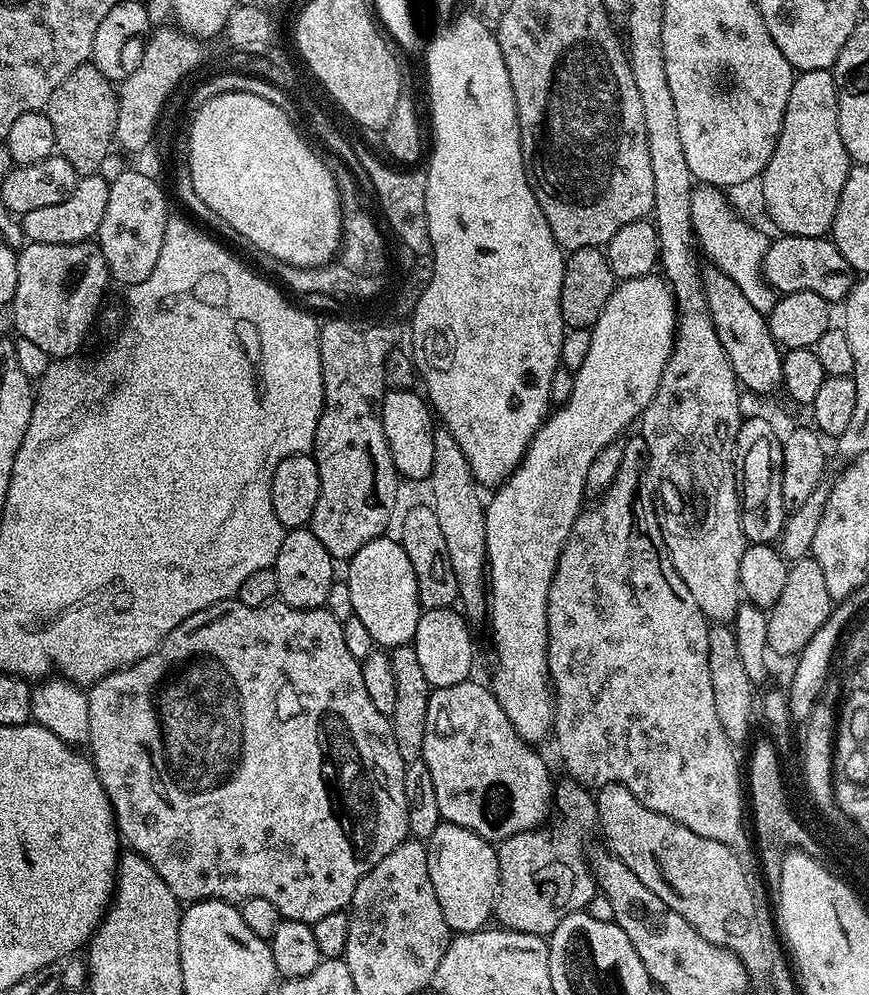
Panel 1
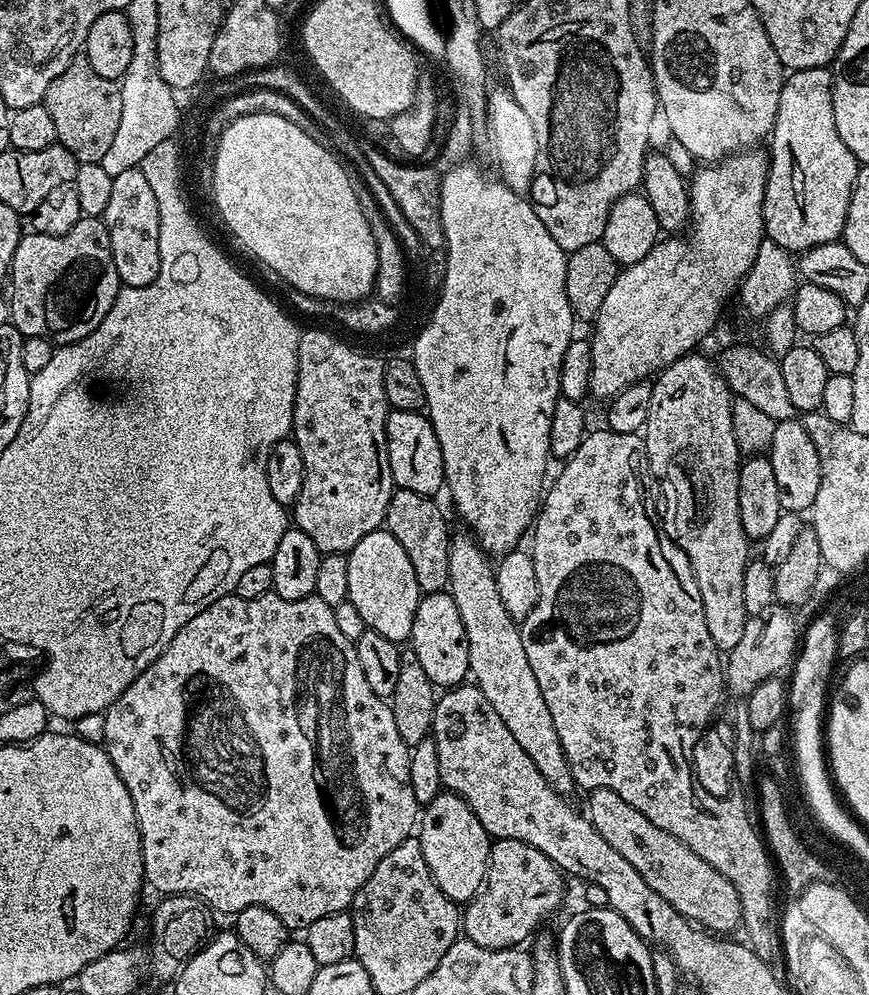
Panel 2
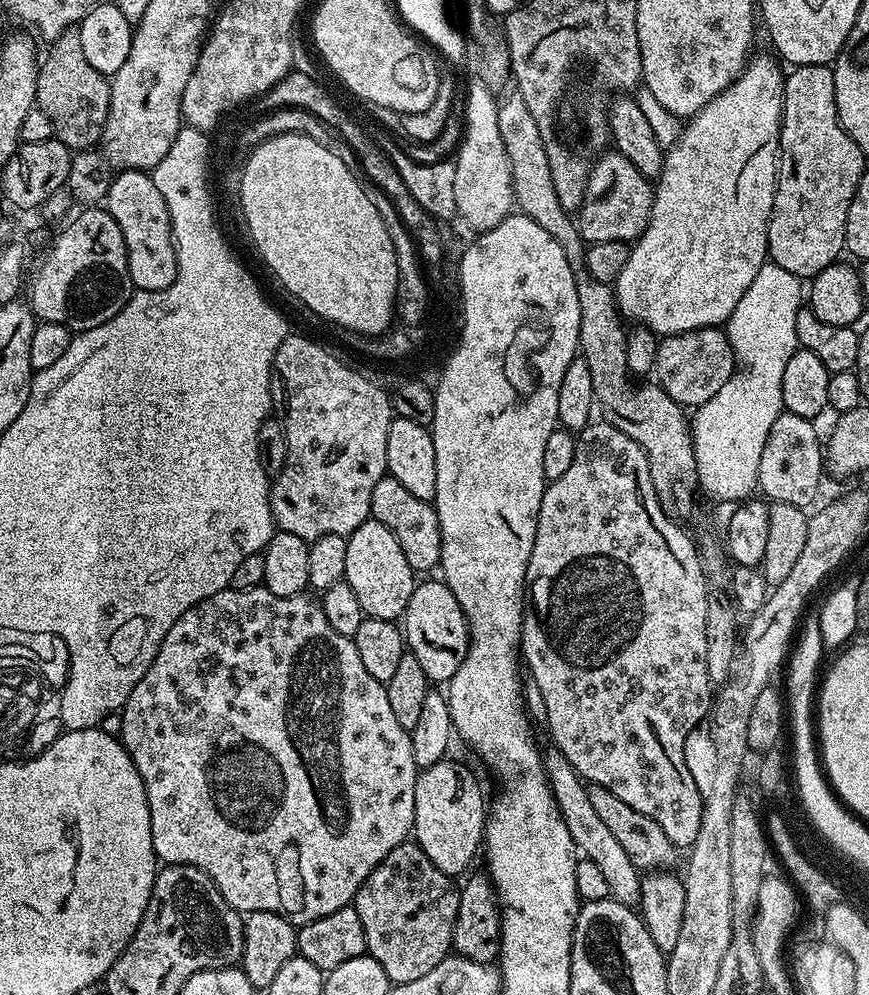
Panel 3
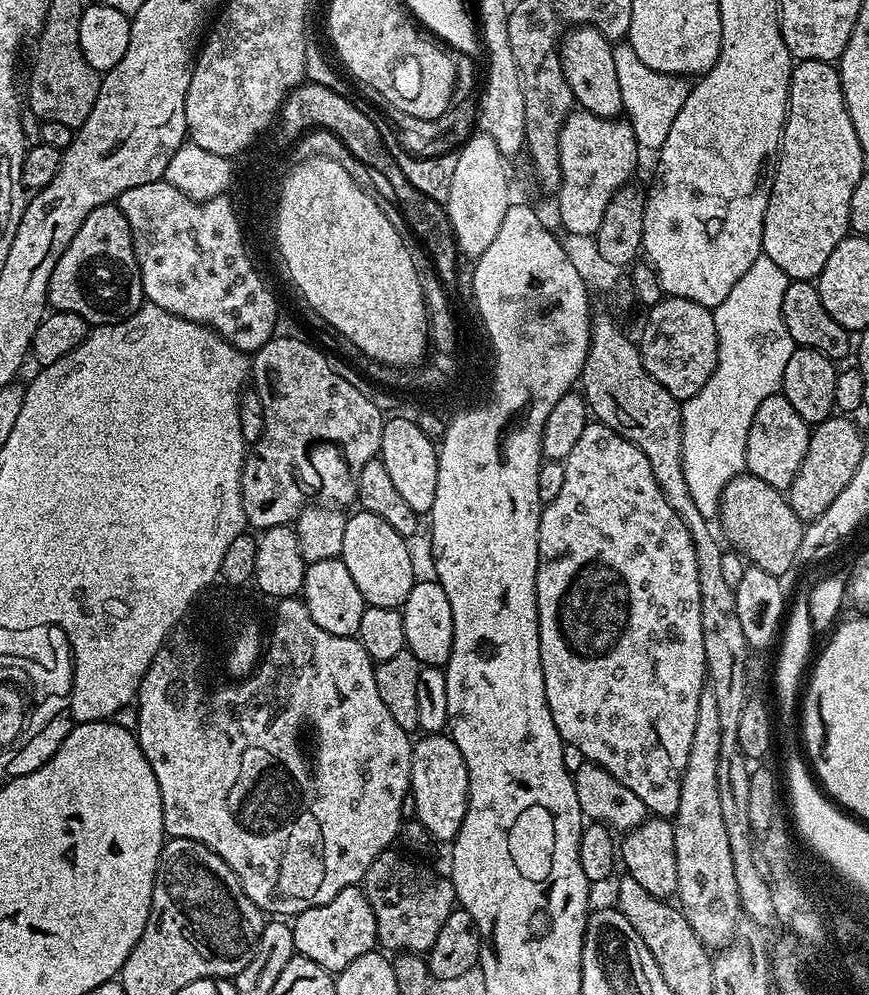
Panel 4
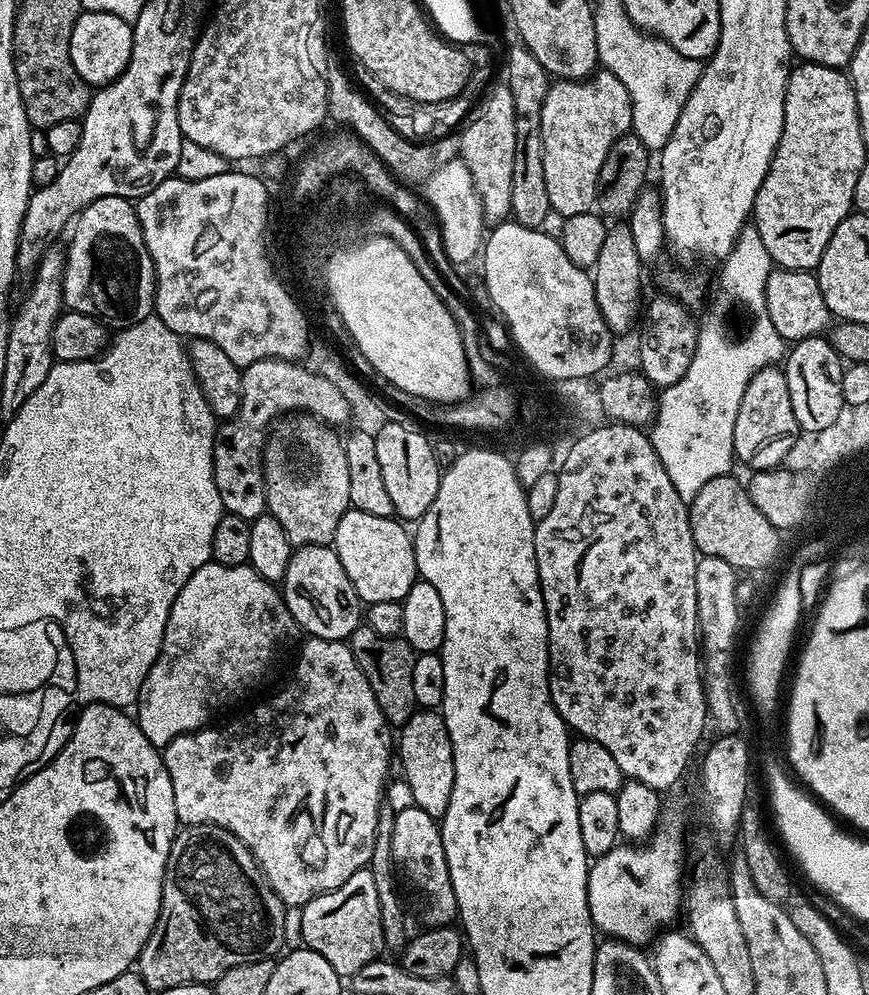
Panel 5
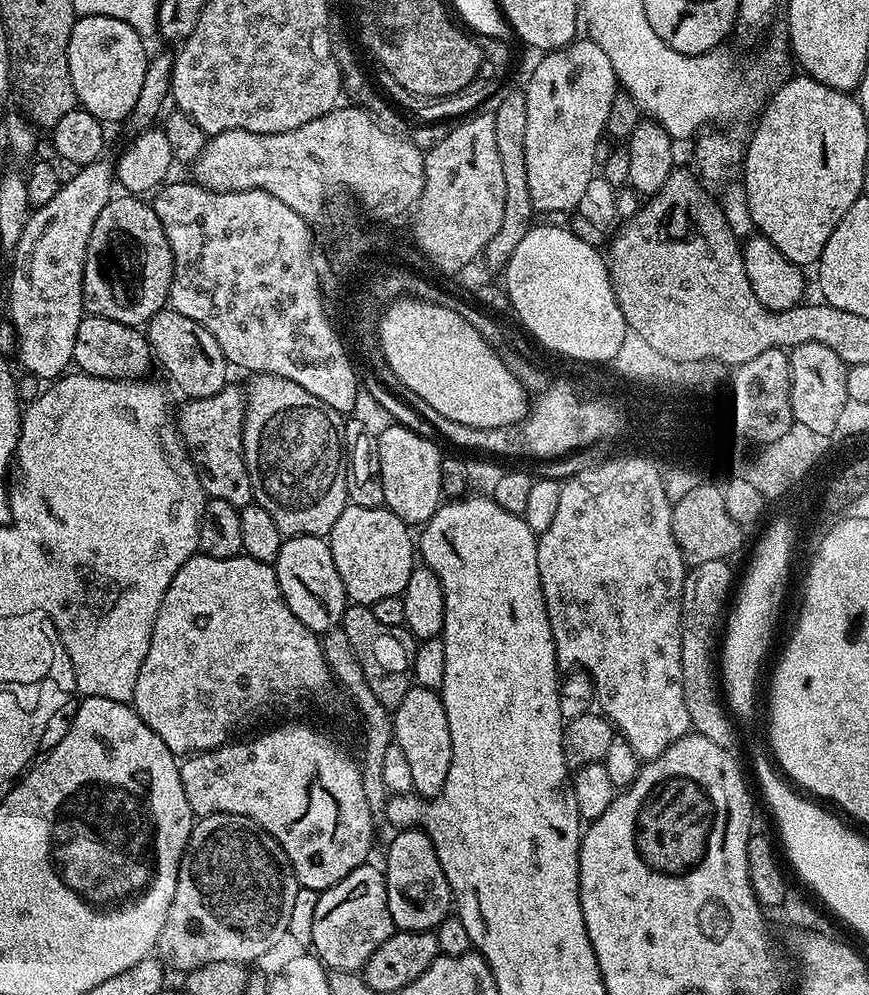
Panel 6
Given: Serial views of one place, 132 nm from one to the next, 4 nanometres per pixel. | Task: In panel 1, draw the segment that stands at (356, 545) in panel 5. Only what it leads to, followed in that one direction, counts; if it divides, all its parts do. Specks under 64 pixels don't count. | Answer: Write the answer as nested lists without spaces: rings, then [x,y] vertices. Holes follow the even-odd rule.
[[[385,534],[366,542],[346,564],[346,583],[350,602],[354,602],[352,614],[366,625],[366,630],[370,630],[373,645],[384,650],[397,648],[399,644],[411,644],[422,611],[414,566],[410,566],[410,558],[406,558],[406,550],[399,539],[392,537],[391,540],[390,537]]]

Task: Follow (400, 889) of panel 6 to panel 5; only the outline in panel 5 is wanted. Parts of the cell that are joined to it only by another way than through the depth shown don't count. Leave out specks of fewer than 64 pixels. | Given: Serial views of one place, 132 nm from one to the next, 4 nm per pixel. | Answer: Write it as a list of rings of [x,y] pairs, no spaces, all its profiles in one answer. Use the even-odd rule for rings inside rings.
[[[408,804],[406,806],[406,808],[400,808],[397,811],[395,816],[394,828],[392,829],[392,854],[394,858],[394,863],[397,866],[397,869],[401,872],[401,875],[403,876],[404,874],[408,878],[409,882],[414,885],[415,888],[422,894],[423,898],[420,904],[422,906],[422,918],[426,922],[425,925],[427,927],[447,927],[457,919],[459,912],[457,910],[457,898],[454,896],[453,883],[450,882],[449,866],[447,866],[446,864],[446,854],[442,845],[442,836],[439,823],[434,816],[426,813],[426,811],[422,810],[420,807],[413,804]]]

